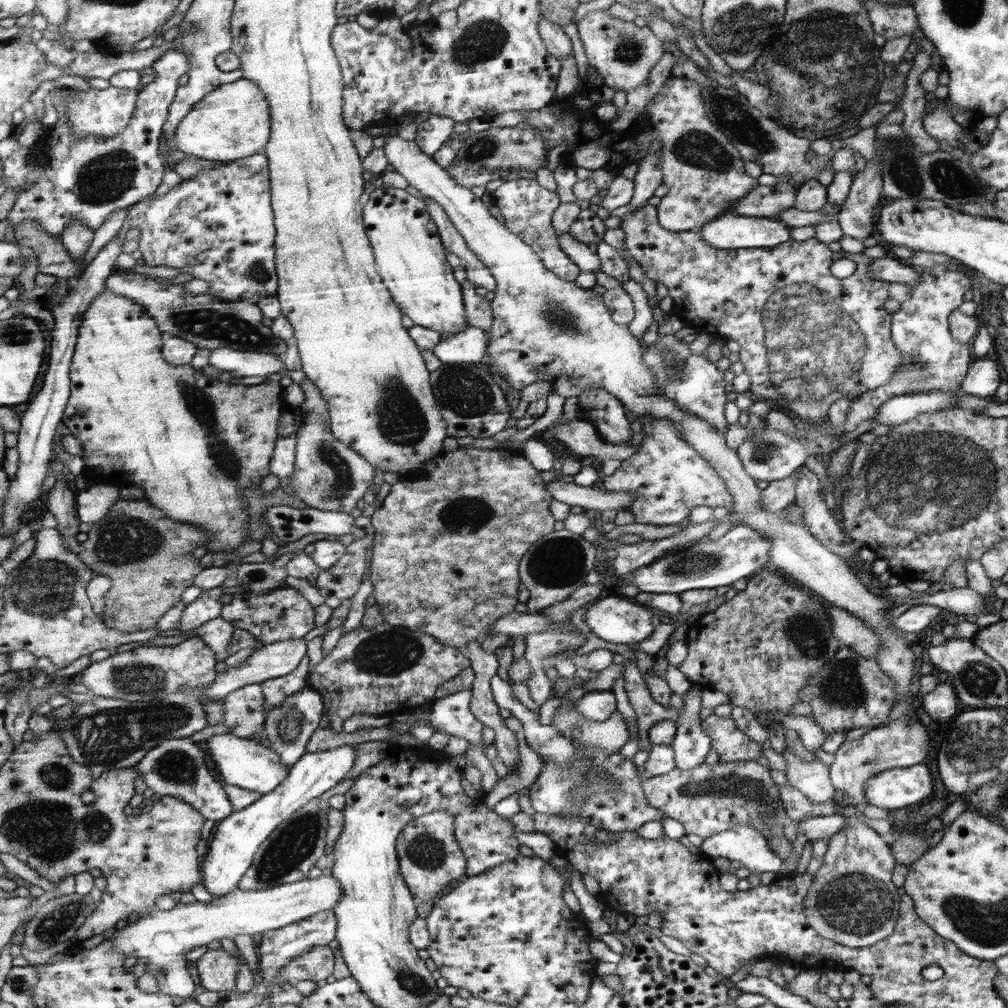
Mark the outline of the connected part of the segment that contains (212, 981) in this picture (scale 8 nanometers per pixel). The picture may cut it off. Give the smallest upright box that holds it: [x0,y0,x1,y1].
[192,949,241,994]

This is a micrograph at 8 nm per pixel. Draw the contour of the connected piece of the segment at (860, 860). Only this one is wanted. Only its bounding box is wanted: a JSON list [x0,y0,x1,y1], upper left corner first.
[803,822,898,949]

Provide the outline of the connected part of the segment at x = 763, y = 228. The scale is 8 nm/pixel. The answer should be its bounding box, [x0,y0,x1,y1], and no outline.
[698,213,792,249]

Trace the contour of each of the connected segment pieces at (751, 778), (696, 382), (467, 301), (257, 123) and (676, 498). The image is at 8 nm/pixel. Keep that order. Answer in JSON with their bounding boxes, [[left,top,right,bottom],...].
[[643,760,790,839],[644,335,726,432],[460,281,493,336],[176,78,271,163],[604,415,733,525]]

